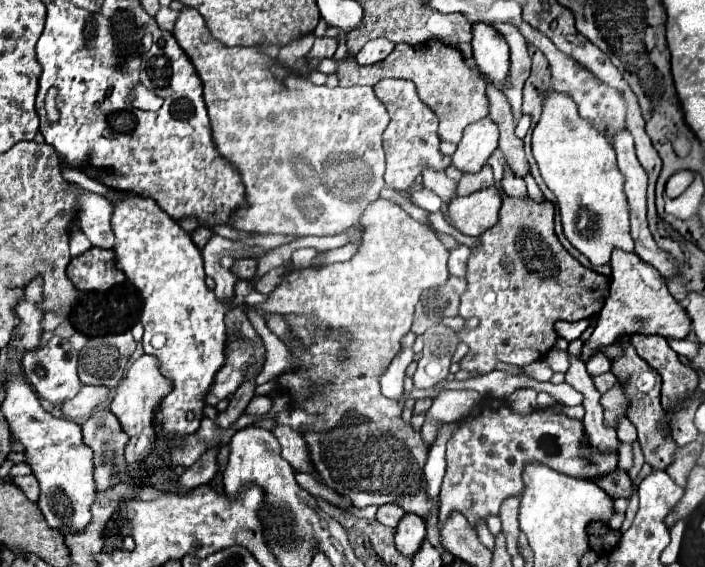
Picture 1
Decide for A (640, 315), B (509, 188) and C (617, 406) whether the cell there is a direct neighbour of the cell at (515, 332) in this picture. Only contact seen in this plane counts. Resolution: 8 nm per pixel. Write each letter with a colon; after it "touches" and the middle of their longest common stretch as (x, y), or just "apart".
A: touches (606, 298)
B: touches (515, 197)
C: apart

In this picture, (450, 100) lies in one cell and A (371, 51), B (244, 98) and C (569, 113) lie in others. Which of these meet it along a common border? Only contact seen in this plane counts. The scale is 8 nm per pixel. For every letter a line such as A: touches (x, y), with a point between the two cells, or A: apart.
A: touches (375, 61)
B: touches (356, 84)
C: apart

